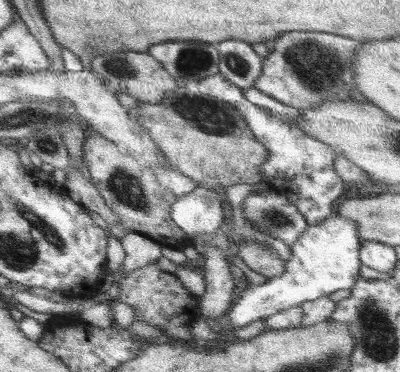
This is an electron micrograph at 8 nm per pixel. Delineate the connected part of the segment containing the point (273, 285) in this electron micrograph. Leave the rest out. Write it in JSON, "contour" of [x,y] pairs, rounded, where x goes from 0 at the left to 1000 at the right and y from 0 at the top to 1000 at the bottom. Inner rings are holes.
{"contour":[[[843,575],[820,581],[790,605],[770,608],[728,659],[728,694],[715,702],[715,726],[705,742],[668,750],[658,763],[595,777],[585,812],[565,839],[573,874],[560,879],[560,890],[575,895],[630,863],[785,809],[845,777],[878,774],[890,753],[905,745],[898,734],[905,707],[895,685],[905,653],[908,645],[895,637],[895,605]]]}

